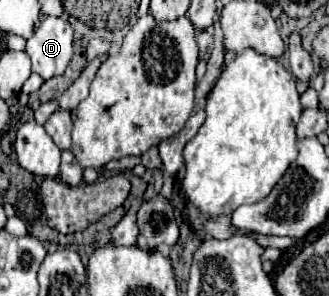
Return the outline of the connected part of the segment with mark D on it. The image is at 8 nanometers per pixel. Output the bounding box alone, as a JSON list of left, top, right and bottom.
[26,18,74,80]

